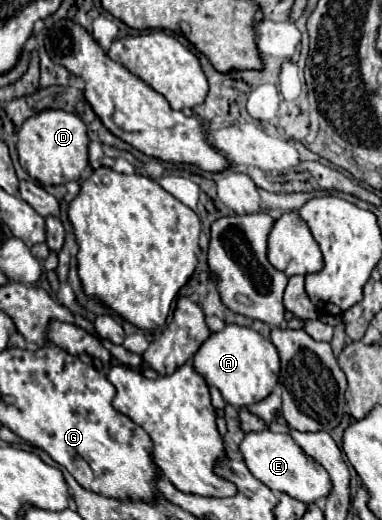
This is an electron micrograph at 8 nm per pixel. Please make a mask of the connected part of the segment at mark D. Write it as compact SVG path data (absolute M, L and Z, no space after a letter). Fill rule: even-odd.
M46 109L30 119L18 131L16 151L22 169L40 185L64 185L80 179L80 173L88 165L88 135L86 125L74 113L62 109Z

